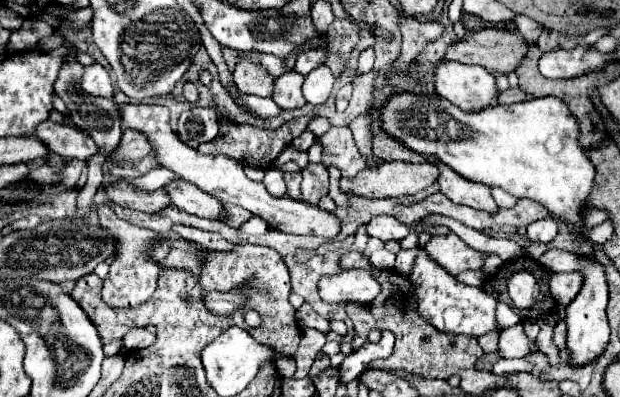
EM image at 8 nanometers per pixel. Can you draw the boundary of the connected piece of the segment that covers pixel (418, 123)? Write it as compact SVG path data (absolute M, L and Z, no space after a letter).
M393 95L383 107L383 127L389 135L405 143L417 153L433 155L465 179L485 183L489 187L501 187L513 197L531 199L543 205L559 223L569 227L573 241L585 239L585 201L595 181L595 167L587 157L587 151L577 141L579 125L577 117L569 113L569 105L559 97L531 99L515 105L493 105L477 113L465 113L439 95Z

